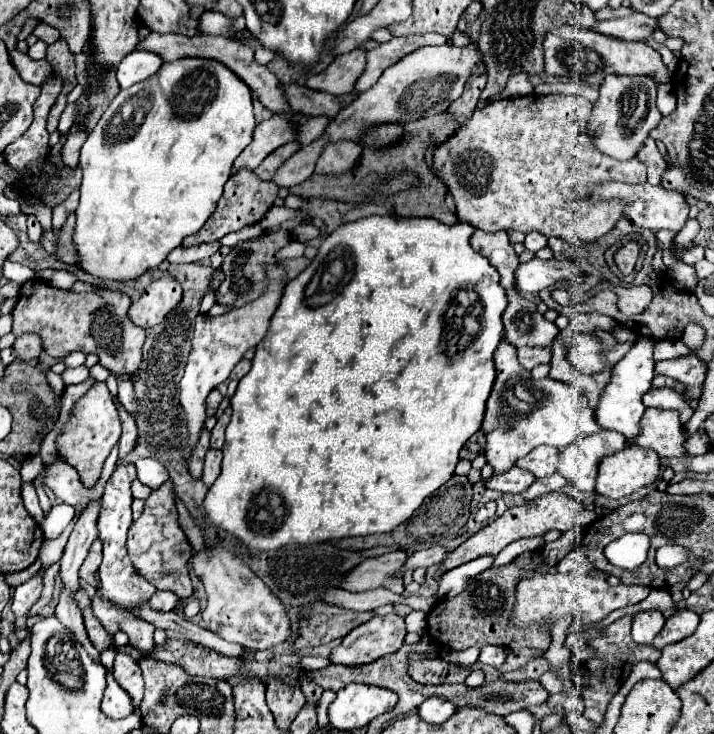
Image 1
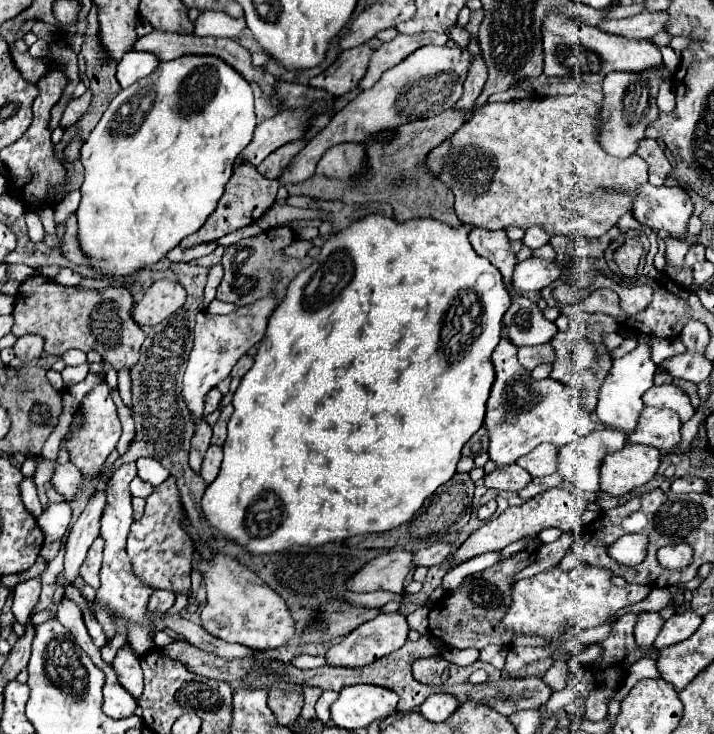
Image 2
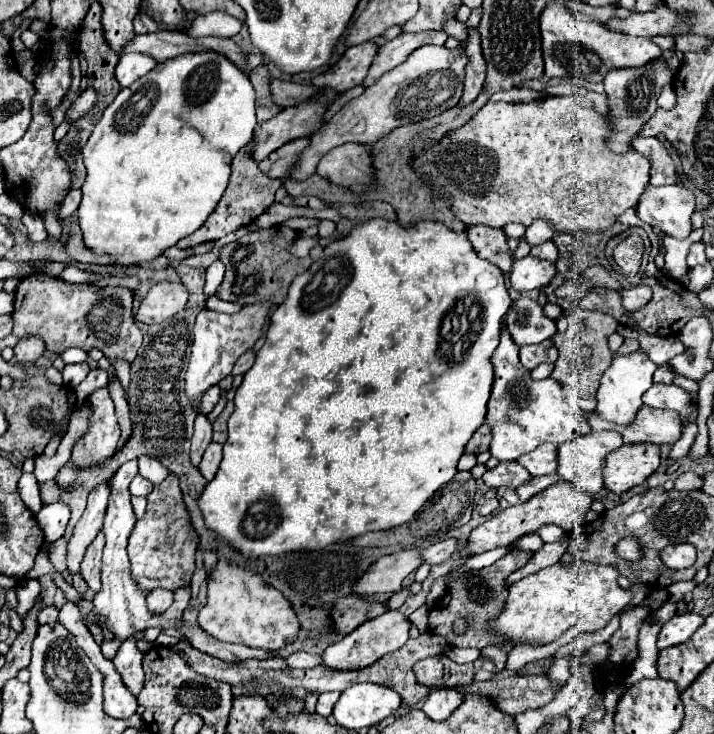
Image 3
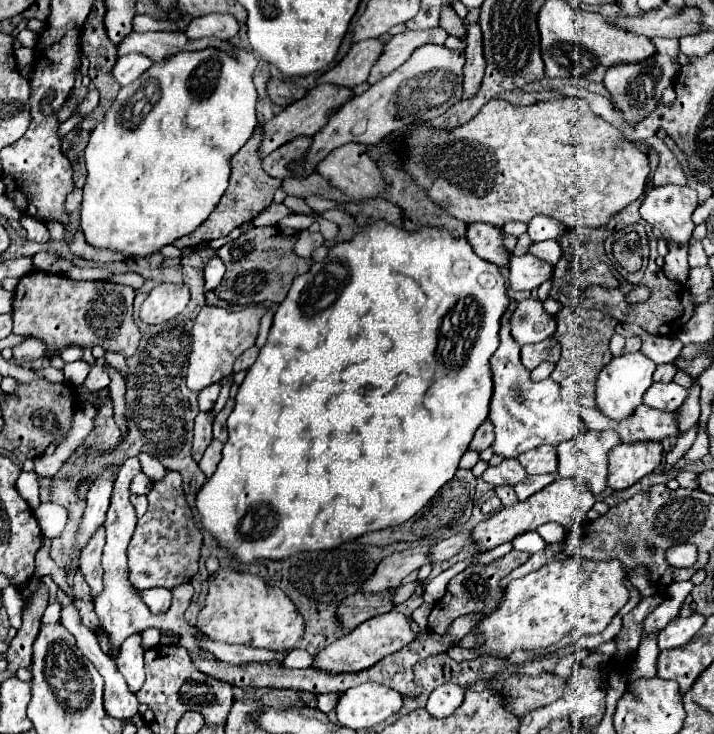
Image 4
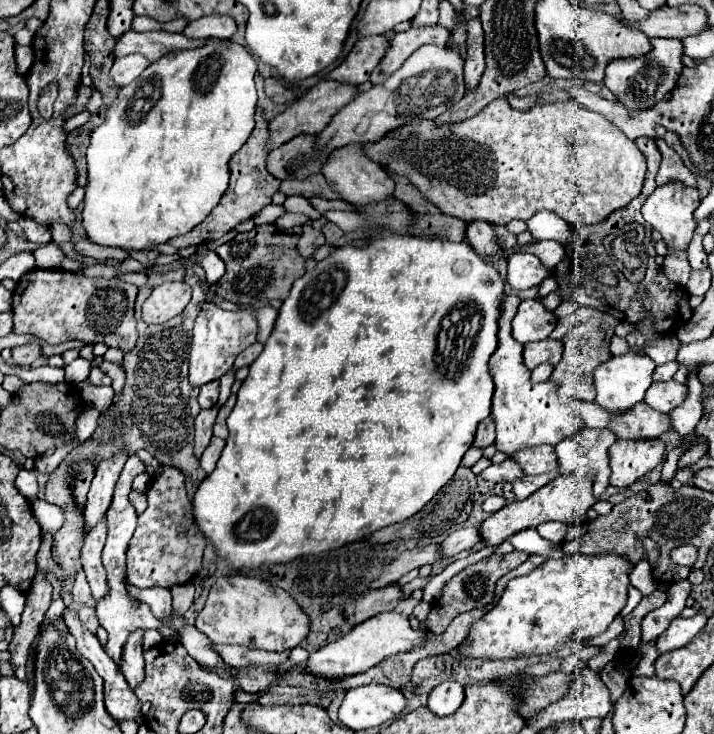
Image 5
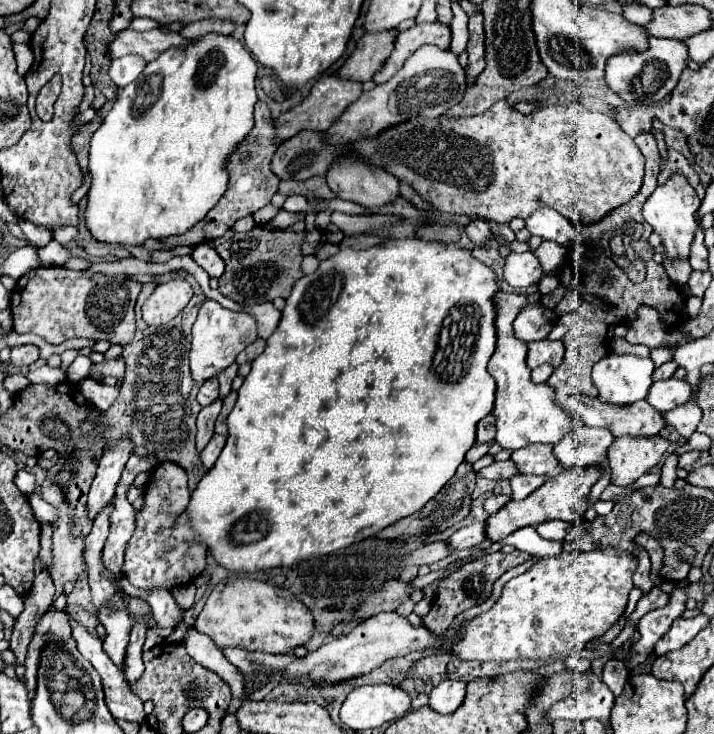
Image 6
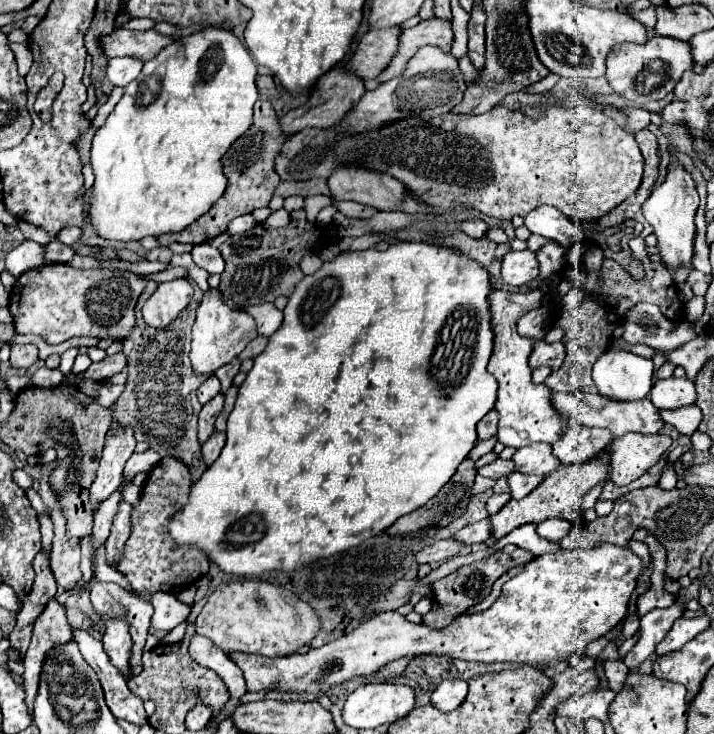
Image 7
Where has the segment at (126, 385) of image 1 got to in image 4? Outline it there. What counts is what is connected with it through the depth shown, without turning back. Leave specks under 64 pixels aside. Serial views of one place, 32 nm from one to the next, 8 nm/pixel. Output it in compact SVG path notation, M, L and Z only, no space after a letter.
M107 352L104 357L107 363L116 368L116 370L122 374L122 378L128 382L128 366L126 366L124 356L113 352Z

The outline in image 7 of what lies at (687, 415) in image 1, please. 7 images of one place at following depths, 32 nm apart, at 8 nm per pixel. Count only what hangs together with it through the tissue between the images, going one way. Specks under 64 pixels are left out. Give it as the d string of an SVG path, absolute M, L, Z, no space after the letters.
M666 378L658 380L650 390L650 402L658 410L674 410L680 406L690 406L696 402L696 388L694 384L684 378Z

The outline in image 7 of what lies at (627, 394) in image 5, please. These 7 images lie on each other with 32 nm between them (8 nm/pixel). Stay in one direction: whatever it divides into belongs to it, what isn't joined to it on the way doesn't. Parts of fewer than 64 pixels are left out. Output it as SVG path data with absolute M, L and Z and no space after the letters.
M610 346L608 352L600 356L600 362L596 362L592 380L602 396L618 402L632 402L648 396L652 372L652 360Z

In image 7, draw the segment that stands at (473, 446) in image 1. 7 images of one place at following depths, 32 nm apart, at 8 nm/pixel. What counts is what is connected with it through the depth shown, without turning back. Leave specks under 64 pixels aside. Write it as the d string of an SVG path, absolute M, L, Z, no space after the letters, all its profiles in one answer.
M490 410L484 420L478 424L478 440L488 440L492 436L496 436L496 422L498 422L498 414L494 410Z

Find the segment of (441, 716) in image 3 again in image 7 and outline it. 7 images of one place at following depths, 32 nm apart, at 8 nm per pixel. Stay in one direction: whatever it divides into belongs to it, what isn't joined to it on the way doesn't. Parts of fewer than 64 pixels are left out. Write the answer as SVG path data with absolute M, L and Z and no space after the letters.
M458 678L442 680L436 686L436 690L432 690L430 704L440 712L452 712L464 702L466 690L468 690L468 684L464 680L458 680Z

